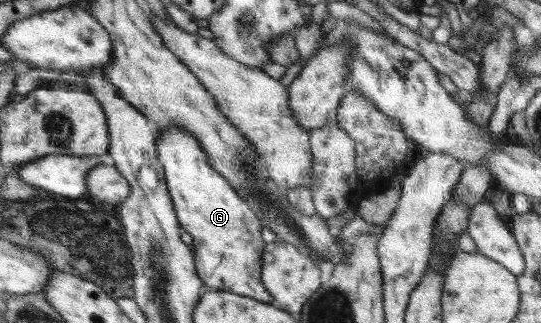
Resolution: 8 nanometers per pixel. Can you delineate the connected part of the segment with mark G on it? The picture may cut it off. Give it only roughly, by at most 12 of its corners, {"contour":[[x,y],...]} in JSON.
{"contour":[[174,126],[155,146],[200,278],[271,304],[260,218]]}

